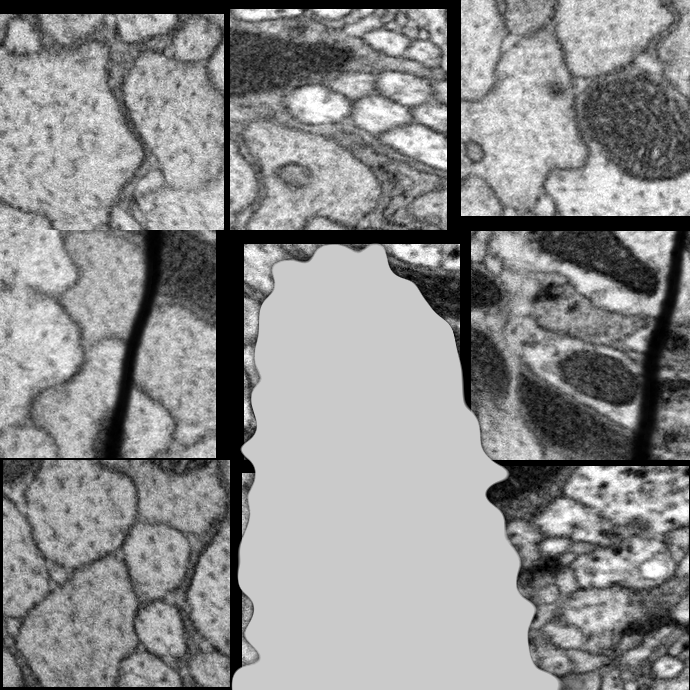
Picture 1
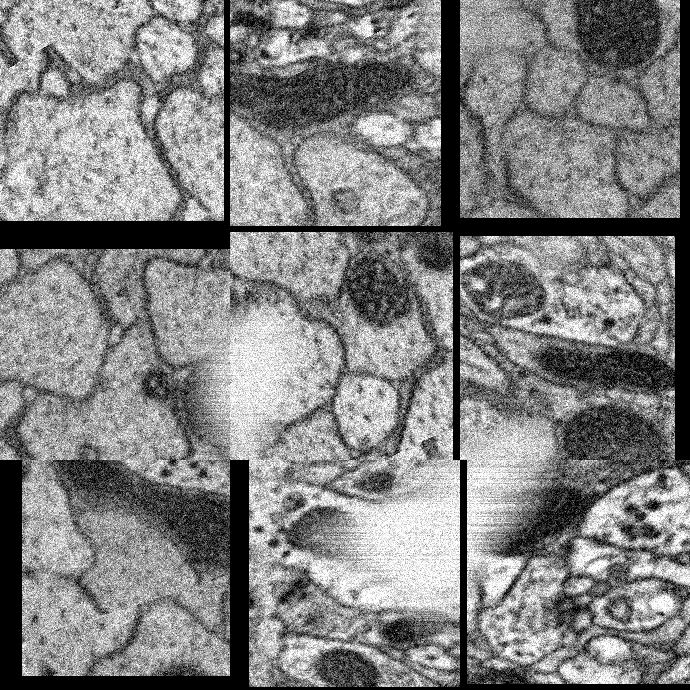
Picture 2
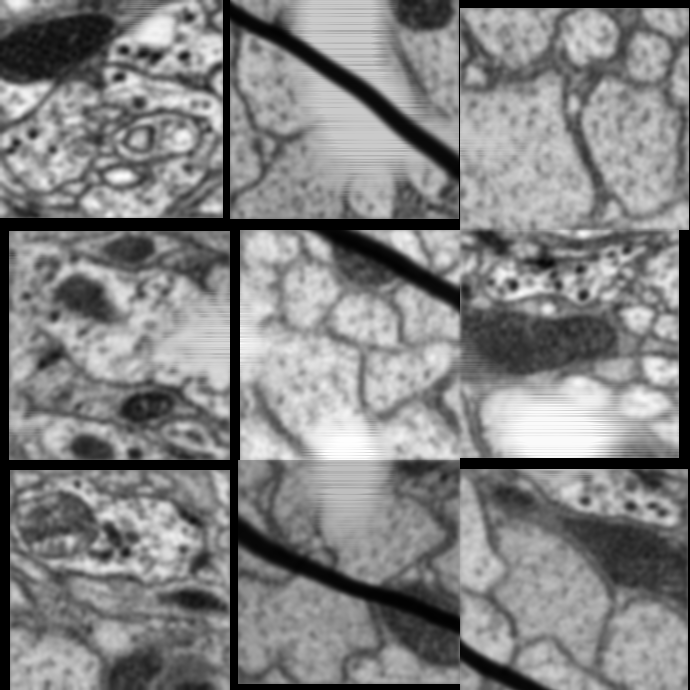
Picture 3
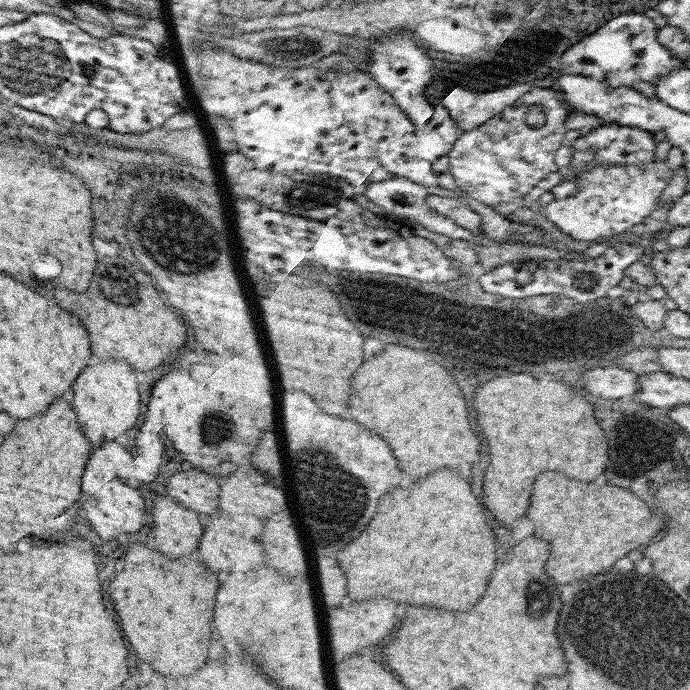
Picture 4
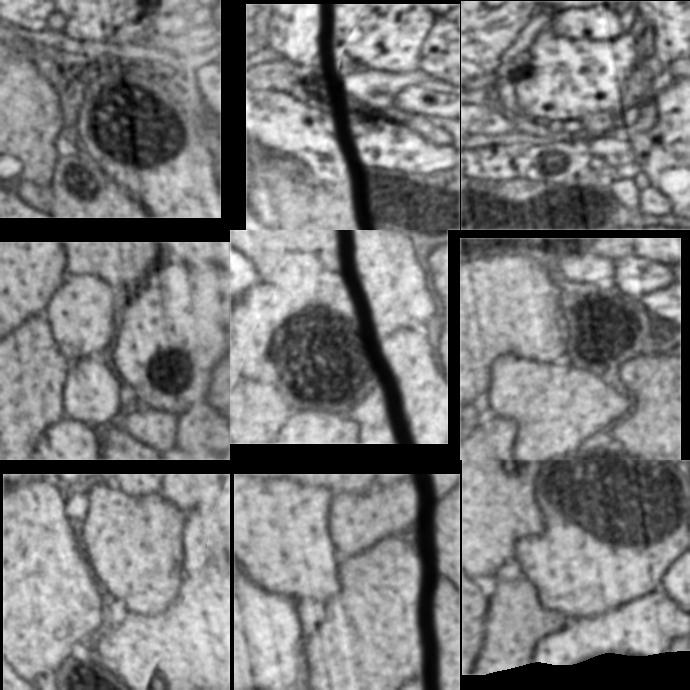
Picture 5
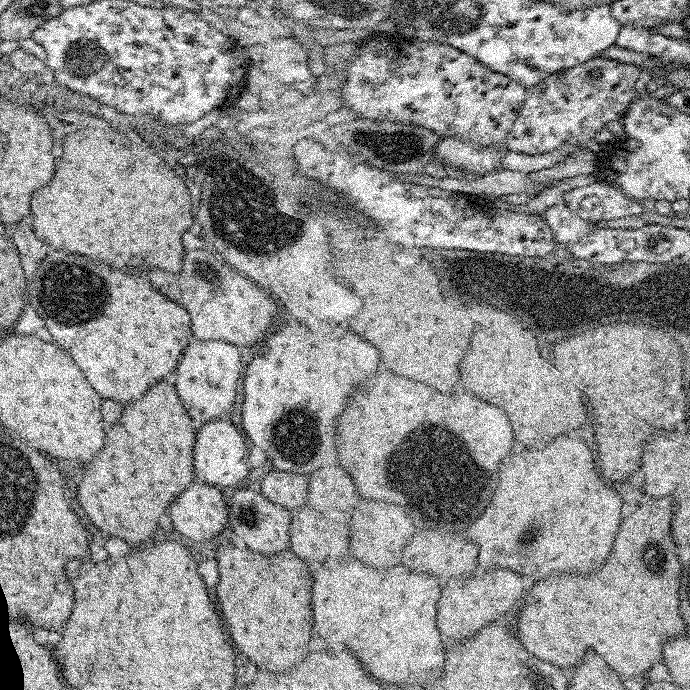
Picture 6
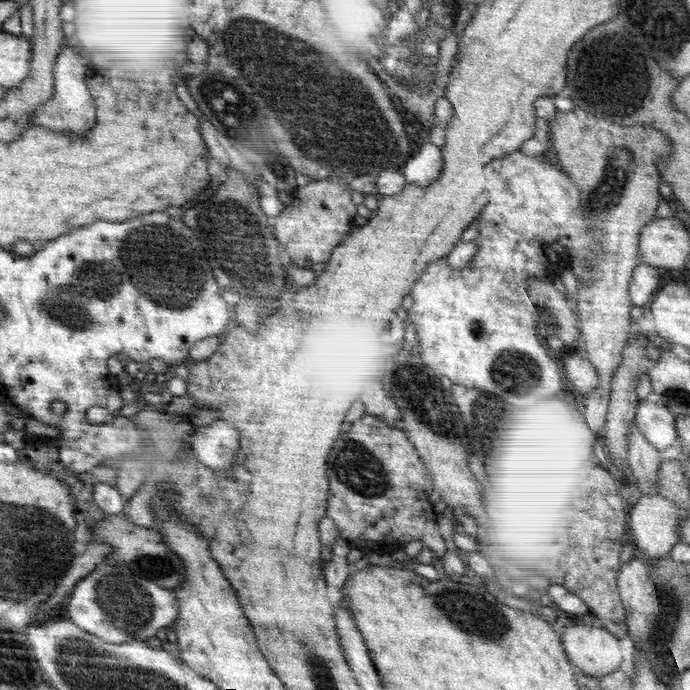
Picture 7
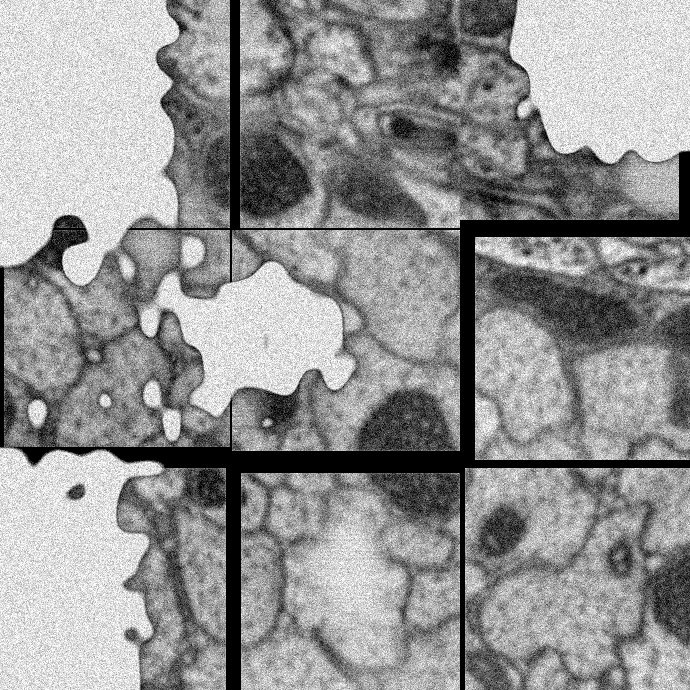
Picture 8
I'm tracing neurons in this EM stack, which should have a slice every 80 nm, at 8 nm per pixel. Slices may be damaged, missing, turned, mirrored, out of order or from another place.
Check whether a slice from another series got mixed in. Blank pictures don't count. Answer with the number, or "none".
7

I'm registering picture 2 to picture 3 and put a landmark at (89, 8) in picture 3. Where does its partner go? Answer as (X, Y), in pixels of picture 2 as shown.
(568, 478)

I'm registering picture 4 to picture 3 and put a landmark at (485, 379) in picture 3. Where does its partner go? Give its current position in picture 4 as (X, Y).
(482, 374)

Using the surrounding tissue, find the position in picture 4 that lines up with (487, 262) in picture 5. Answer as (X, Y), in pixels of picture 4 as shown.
(530, 373)

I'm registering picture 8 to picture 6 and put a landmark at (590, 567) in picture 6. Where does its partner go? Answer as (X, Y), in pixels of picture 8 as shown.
(558, 574)

